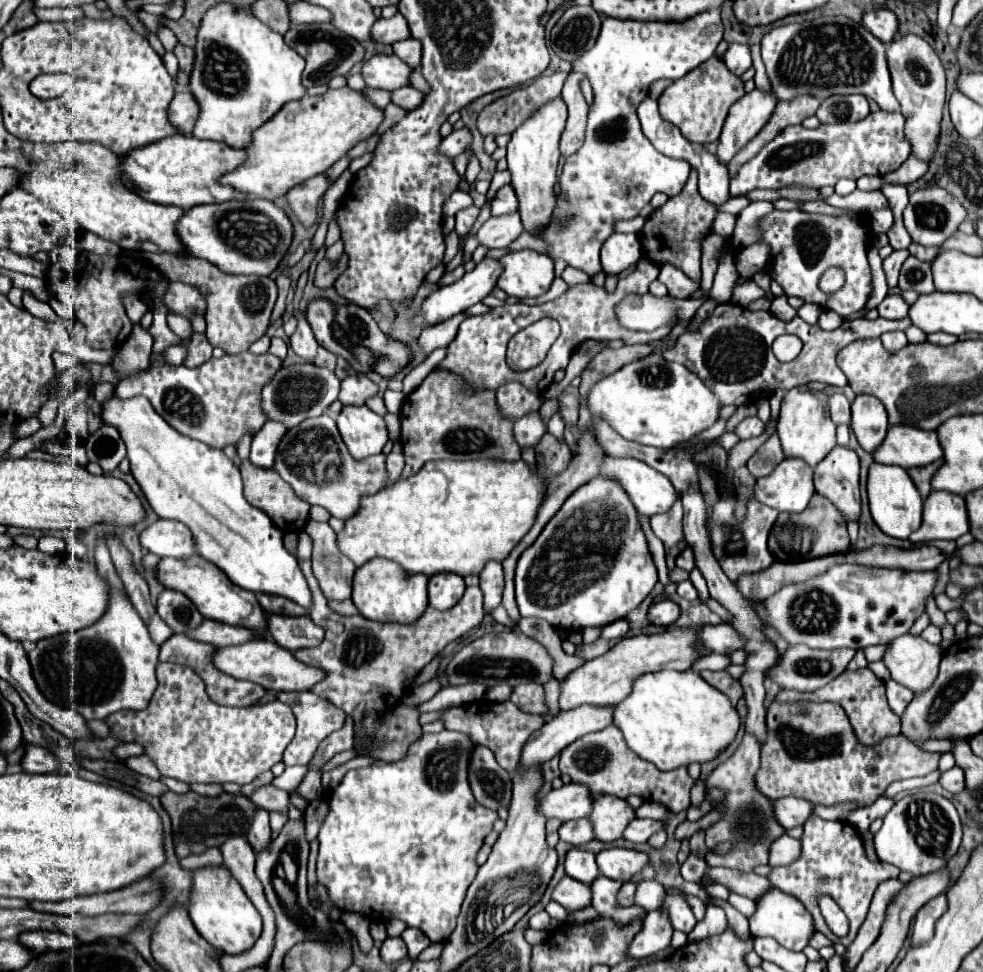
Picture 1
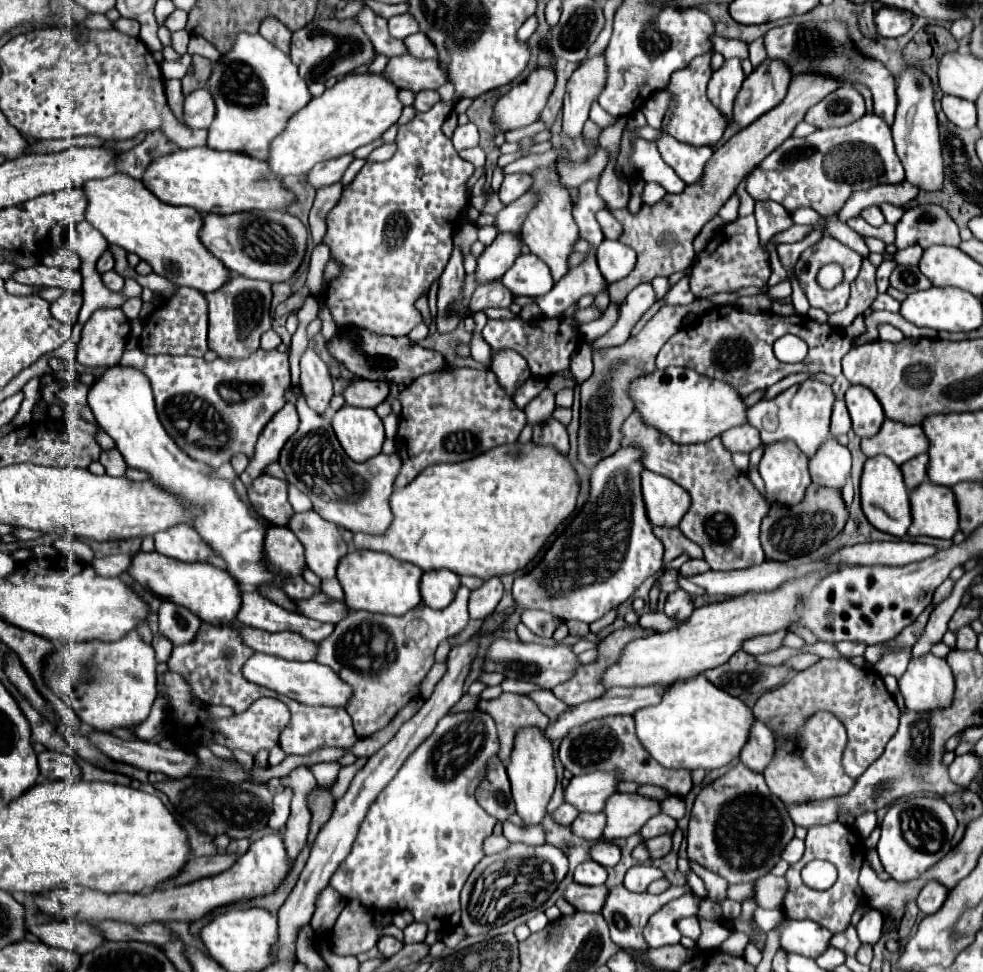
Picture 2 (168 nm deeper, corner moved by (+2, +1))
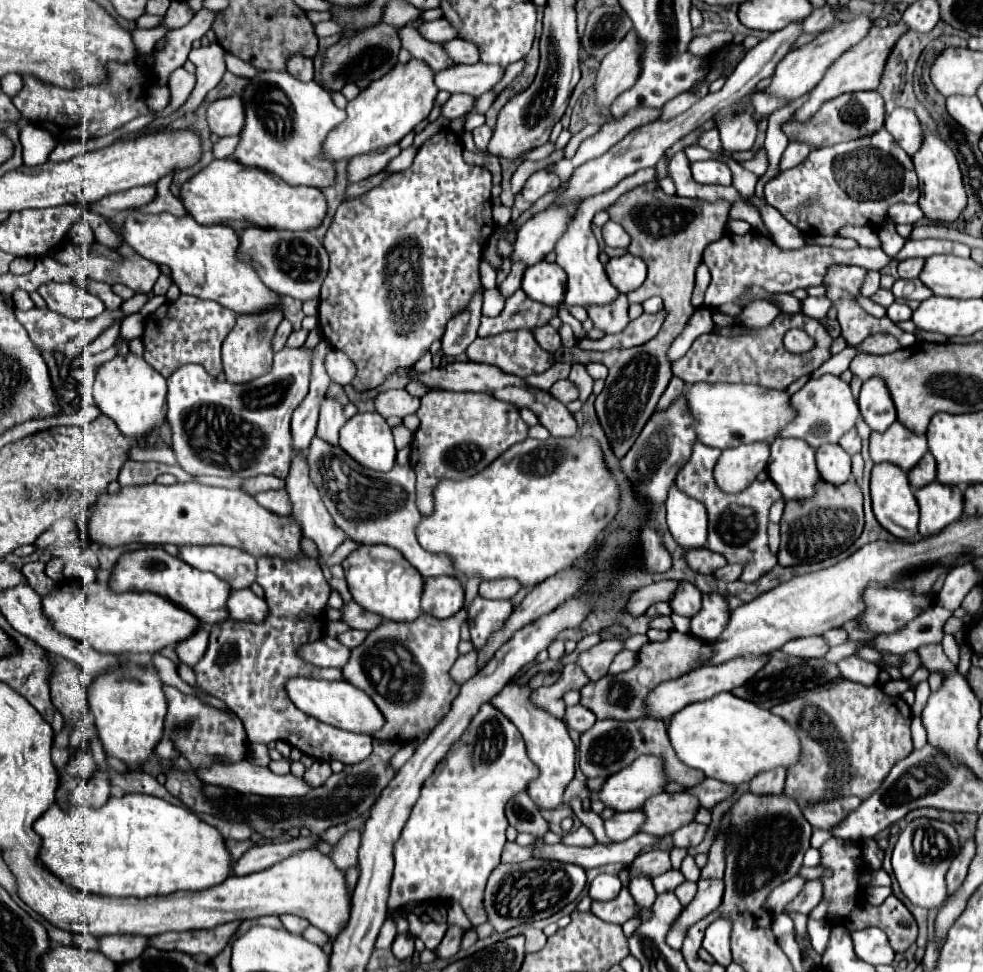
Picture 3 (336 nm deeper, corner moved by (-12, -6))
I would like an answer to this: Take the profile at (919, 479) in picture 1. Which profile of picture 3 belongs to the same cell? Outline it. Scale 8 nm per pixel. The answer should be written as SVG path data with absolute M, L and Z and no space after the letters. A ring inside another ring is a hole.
M927 451L925 457L907 473L907 477L909 477L911 489L921 489L921 487L925 487L927 483L935 481L935 477L937 477L937 467L935 467L933 455Z

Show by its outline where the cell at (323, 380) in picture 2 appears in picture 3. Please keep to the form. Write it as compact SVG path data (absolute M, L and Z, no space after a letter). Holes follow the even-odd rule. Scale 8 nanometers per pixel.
M325 399L321 405L321 415L319 415L319 425L317 425L317 437L337 445L339 443L339 429L345 425L345 415L343 415L343 407L333 401L333 399Z

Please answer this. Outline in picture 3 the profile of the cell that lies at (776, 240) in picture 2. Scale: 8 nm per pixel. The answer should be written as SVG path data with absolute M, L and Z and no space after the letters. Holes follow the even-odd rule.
M897 203L889 209L889 219L897 225L897 223L909 223L915 225L919 219L923 217L923 211L919 209L919 205L909 205L909 203Z

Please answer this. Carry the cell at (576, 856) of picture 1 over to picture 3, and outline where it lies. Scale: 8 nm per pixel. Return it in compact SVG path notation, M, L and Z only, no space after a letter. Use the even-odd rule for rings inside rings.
M597 875L589 885L589 895L595 901L611 901L621 891L621 879L617 875Z

